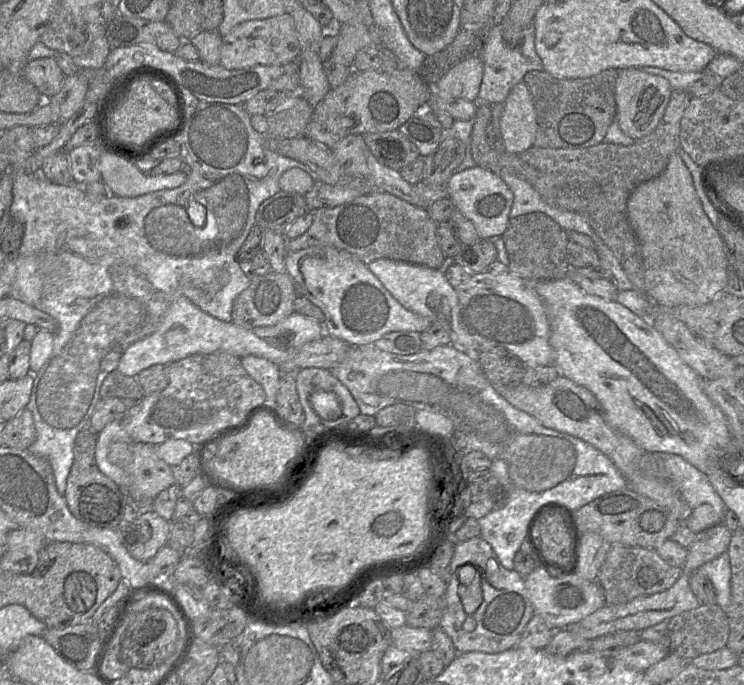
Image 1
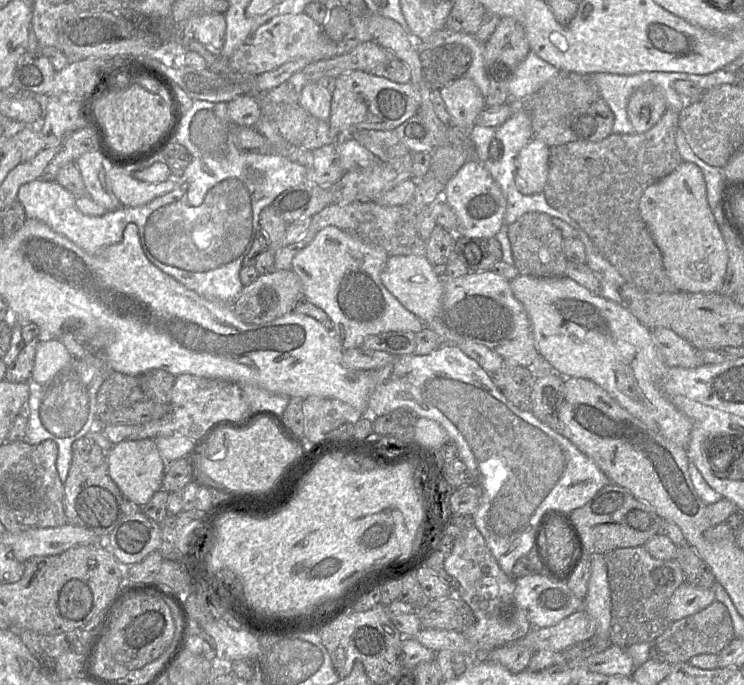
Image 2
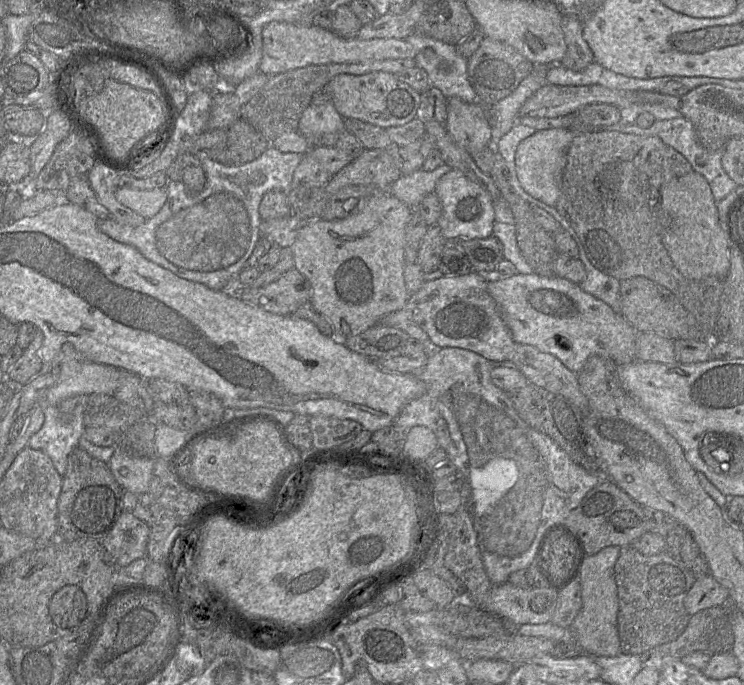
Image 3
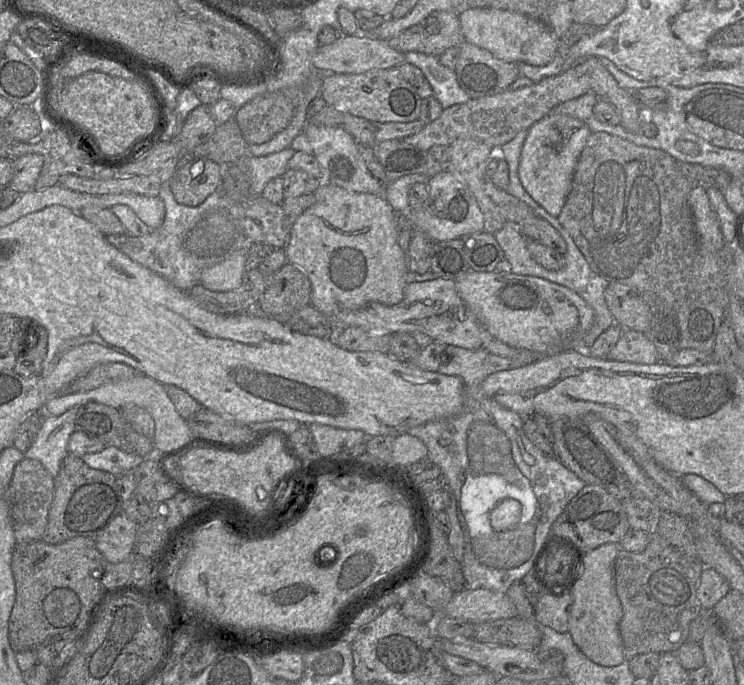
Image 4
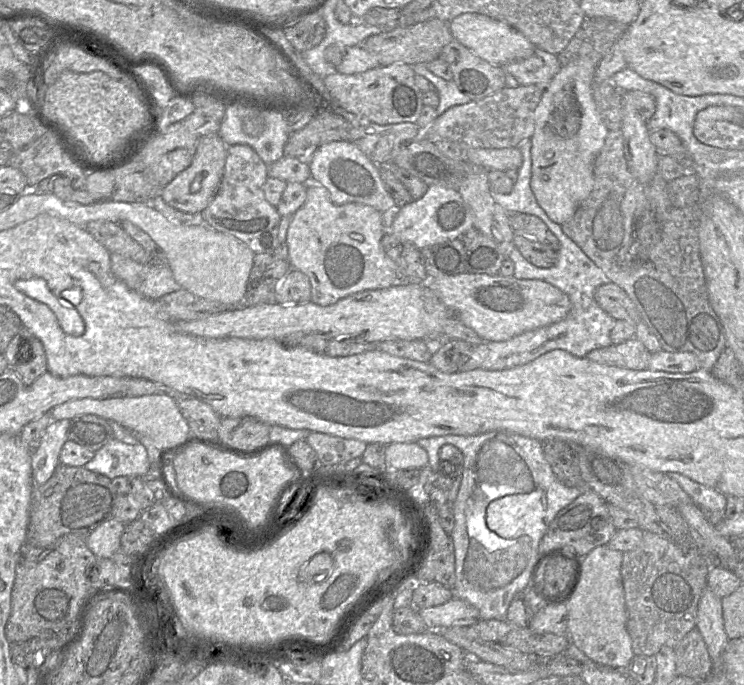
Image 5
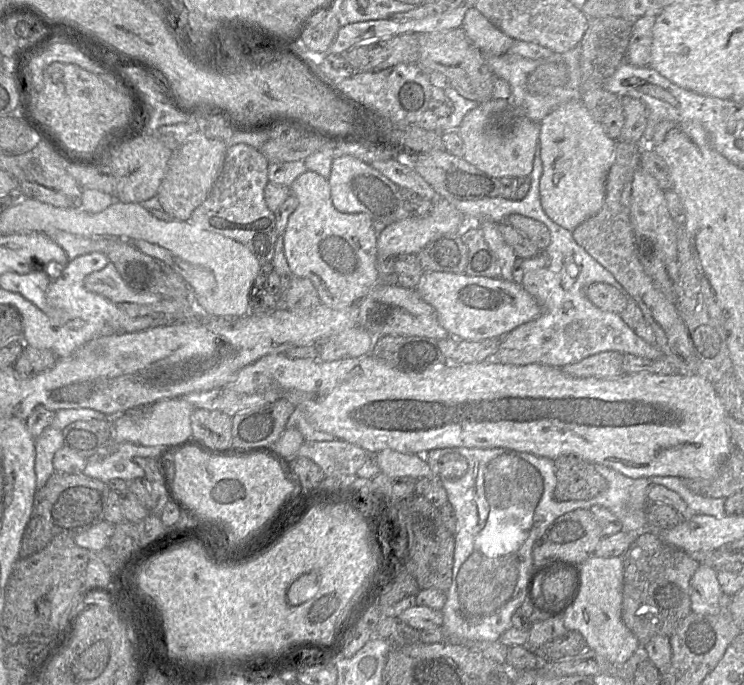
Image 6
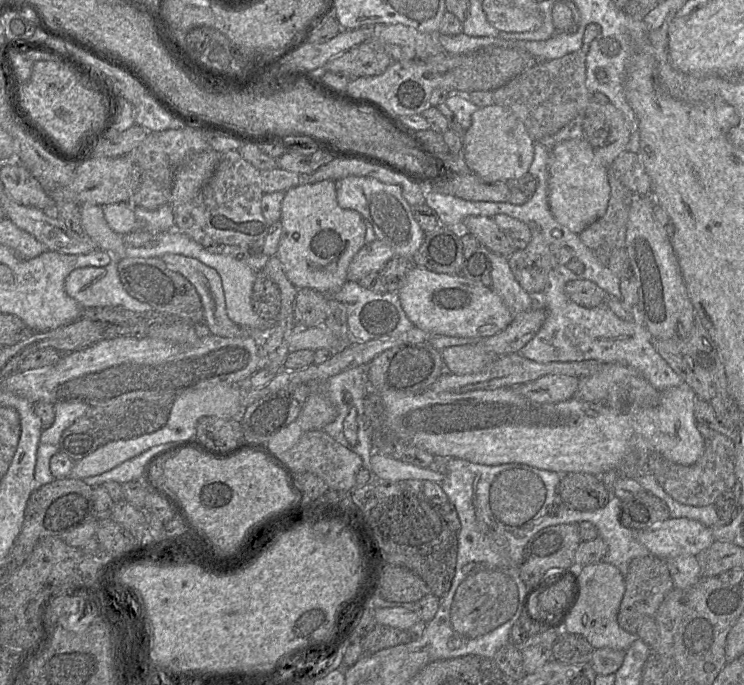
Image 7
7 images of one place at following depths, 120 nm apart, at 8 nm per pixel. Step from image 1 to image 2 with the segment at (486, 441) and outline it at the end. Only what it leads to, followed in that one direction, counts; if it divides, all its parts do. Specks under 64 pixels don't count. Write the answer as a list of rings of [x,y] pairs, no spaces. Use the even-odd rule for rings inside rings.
[[[441,345],[429,355],[409,354],[396,356],[395,360],[386,366],[368,371],[371,371],[373,392],[369,397],[367,412],[365,414],[369,414],[371,417],[377,417],[390,413],[397,408],[410,409],[418,417],[425,417],[438,422],[446,430],[448,436],[455,441],[458,448],[458,457],[466,465],[467,471],[476,474],[476,484],[480,487],[480,503],[476,512],[472,515],[474,518],[474,526],[482,534],[498,565],[507,575],[511,574],[516,561],[523,556],[527,556],[532,550],[537,530],[547,516],[553,513],[570,514],[574,509],[583,507],[598,491],[611,483],[610,479],[598,465],[586,454],[581,452],[568,438],[561,435],[549,425],[541,422],[532,411],[521,410],[512,404],[494,384],[491,375],[455,345]]]

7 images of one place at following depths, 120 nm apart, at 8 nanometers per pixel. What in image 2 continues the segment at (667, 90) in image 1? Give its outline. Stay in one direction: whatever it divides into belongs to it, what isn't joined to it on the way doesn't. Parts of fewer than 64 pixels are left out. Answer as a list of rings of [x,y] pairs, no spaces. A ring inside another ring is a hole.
[[[642,86],[630,96],[627,117],[635,133],[651,129],[667,110],[664,94],[655,86]]]

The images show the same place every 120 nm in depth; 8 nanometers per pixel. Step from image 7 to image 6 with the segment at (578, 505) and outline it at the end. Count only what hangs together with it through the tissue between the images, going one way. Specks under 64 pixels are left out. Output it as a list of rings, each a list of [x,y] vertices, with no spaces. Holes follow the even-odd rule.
[[[574,454],[553,460],[556,473],[554,496],[557,500],[590,500],[607,489],[607,481],[596,471],[593,463]]]

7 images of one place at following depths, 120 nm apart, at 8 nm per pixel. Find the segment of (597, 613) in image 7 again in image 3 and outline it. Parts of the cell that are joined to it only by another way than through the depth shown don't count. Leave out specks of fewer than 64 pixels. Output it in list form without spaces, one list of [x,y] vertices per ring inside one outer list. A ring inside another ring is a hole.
[[[609,546],[598,553],[588,555],[580,572],[582,607],[569,628],[587,655],[614,657],[621,653],[618,634],[619,601],[614,566],[620,547]]]

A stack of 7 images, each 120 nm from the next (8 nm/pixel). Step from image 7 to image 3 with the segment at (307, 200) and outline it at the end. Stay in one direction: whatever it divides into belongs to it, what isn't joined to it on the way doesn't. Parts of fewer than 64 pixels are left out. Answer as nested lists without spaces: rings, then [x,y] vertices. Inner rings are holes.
[[[376,192],[361,198],[344,218],[309,220],[300,230],[291,252],[294,268],[310,281],[311,304],[332,323],[338,342],[356,336],[409,301],[404,269],[406,228],[413,209],[389,194]]]

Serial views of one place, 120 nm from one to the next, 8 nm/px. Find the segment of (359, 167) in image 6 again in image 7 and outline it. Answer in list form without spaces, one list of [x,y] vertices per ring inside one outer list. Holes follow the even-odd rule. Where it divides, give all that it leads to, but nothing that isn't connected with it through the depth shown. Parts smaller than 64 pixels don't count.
[[[348,176],[335,182],[339,206],[358,211],[372,224],[376,239],[390,246],[395,256],[412,260],[423,243],[426,233],[415,219],[401,189],[367,176]]]

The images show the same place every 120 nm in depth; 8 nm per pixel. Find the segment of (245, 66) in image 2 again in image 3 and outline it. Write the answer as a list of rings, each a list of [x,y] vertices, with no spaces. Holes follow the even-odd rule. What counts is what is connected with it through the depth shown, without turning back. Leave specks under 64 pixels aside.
[[[271,22],[262,33],[262,58],[259,73],[268,76],[311,66],[343,63],[365,63],[387,59],[413,59],[416,50],[406,39],[345,39],[331,30],[316,25],[301,26],[287,22]]]

